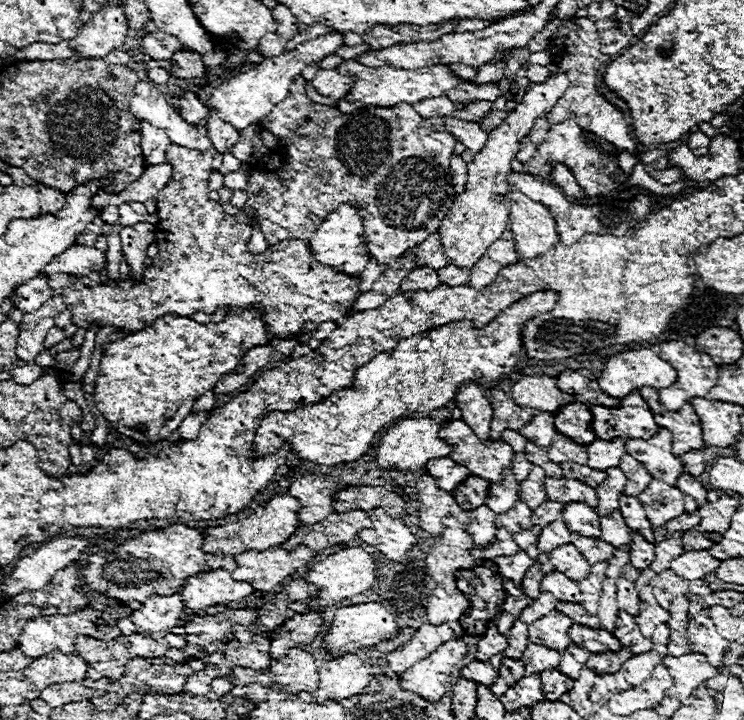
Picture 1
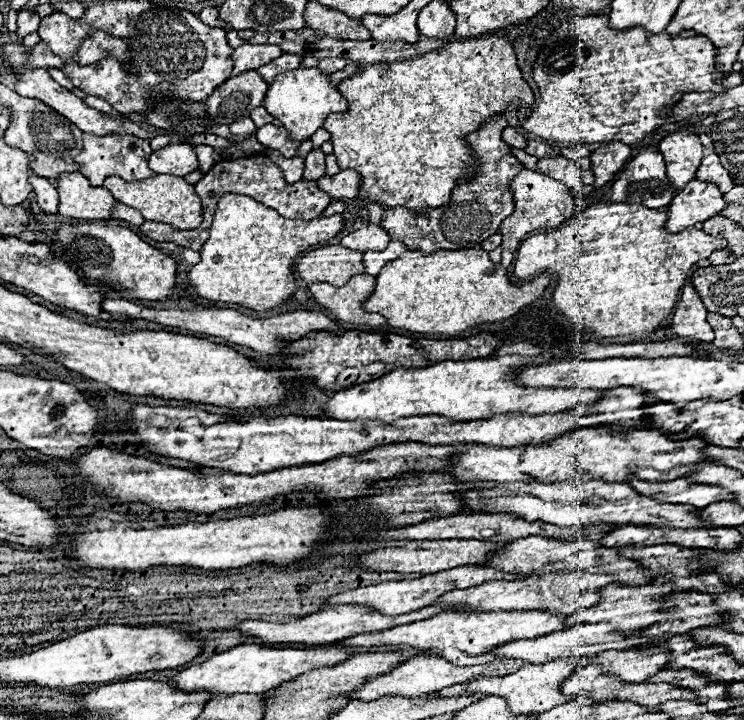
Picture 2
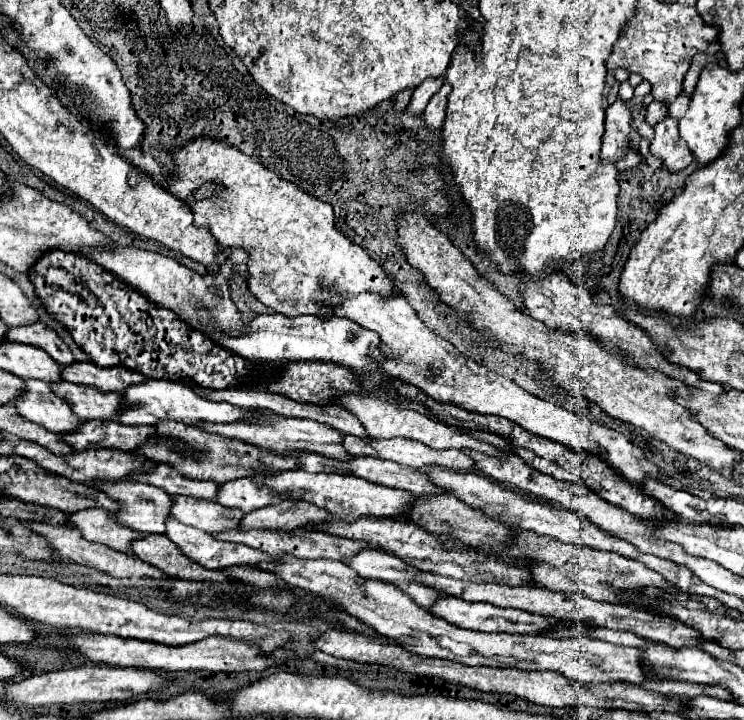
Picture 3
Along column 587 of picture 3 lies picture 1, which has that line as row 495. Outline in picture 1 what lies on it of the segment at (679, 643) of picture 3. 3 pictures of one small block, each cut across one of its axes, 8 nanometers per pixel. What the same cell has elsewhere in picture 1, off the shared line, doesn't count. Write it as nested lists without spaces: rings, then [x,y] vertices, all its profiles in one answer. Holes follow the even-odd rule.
[[[606,468],[606,480],[596,486],[598,492],[598,514],[608,516],[618,508],[618,498],[624,492],[626,476],[620,472],[620,468]]]

